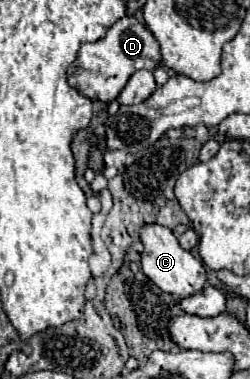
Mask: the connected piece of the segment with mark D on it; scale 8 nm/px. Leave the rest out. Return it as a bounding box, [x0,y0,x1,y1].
[68,17,160,103]

